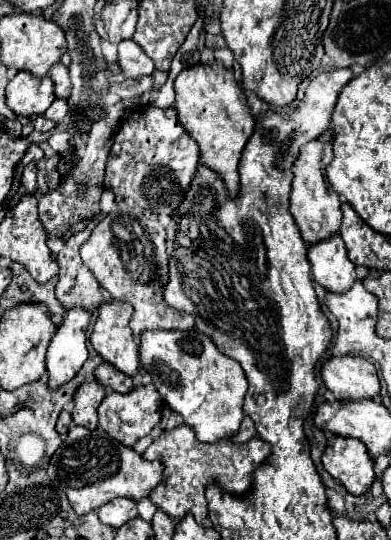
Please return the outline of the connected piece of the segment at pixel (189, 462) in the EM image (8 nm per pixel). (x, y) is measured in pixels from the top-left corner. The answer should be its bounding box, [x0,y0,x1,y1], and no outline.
[143,426,271,524]

